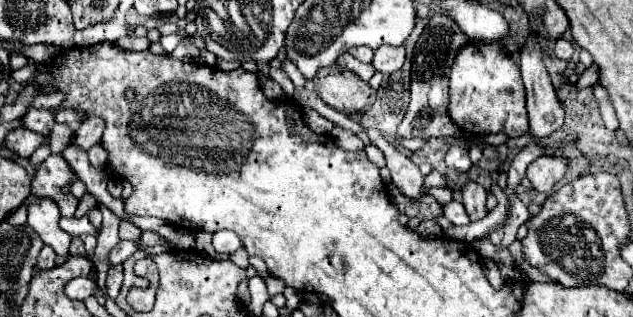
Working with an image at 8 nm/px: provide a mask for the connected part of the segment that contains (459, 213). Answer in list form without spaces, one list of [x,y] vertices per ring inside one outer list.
[[[452,200],[448,206],[442,206],[442,210],[444,210],[444,216],[456,226],[468,226],[472,222],[470,216],[466,214],[466,208],[456,200]]]

